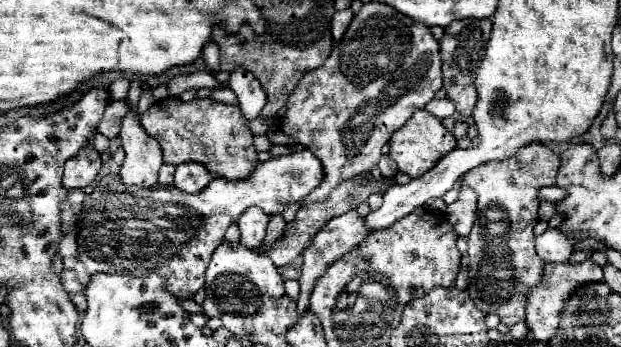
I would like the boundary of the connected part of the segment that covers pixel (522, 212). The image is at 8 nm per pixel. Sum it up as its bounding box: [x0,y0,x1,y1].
[461,144,561,322]

